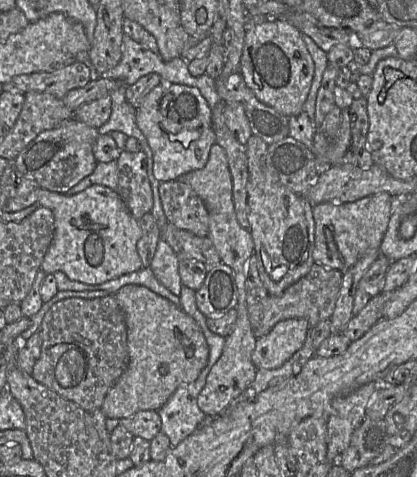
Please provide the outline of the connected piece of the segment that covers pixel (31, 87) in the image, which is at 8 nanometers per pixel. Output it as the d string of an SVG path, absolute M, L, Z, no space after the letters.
M83 62L49 72L36 72L14 77L2 85L3 92L25 94L30 91L51 94L62 99L69 91L82 88L98 79L89 65Z

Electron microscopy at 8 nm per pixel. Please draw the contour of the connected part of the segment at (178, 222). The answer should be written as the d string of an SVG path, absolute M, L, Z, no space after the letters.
M180 180L162 182L159 195L168 223L199 237L208 236L207 208L189 185Z

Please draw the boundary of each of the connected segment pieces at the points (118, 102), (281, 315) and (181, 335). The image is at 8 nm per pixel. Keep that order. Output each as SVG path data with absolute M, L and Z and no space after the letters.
M120 86L110 94L111 115L109 120L98 128L100 135L119 131L139 142L142 151L148 155L148 175L153 175L153 155L148 142L136 123L136 108L126 100L127 86Z
M253 254L245 264L245 291L246 308L251 331L256 339L268 334L270 330L280 321L302 318L308 321L310 328L319 322L330 319L341 288L343 273L337 269L325 268L322 265L313 264L309 272L297 282L286 288L279 296L271 295L264 287L257 269L257 258Z
M134 284L121 287L114 297L125 316L129 363L124 373L107 392L100 409L106 418L121 419L141 410L158 411L180 385L196 380L207 365L209 349L199 325L181 306L177 307L148 288Z

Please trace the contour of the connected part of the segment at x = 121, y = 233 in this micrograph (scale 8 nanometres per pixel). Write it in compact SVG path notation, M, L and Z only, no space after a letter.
M92 185L68 196L40 189L37 203L48 208L54 215L53 240L43 258L40 269L45 274L61 271L74 281L96 285L142 268L137 253L141 236L138 220L127 209L116 191Z

